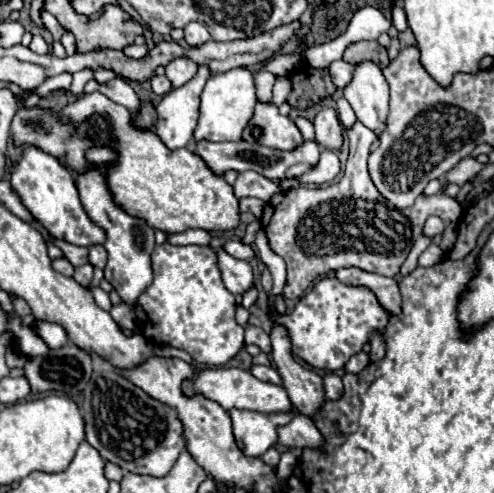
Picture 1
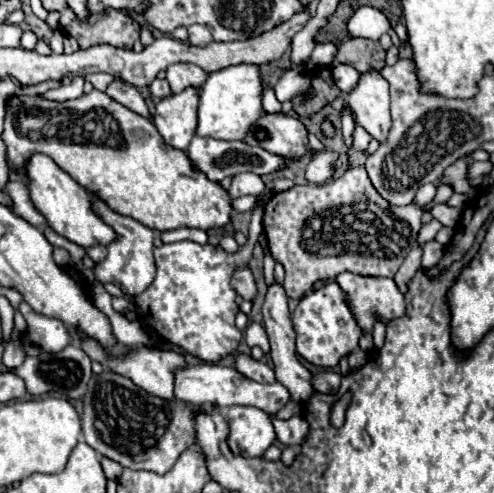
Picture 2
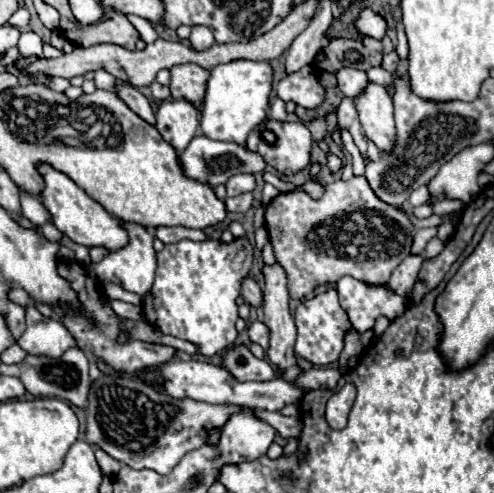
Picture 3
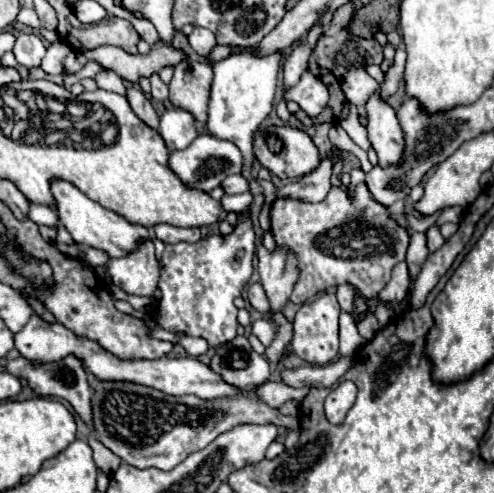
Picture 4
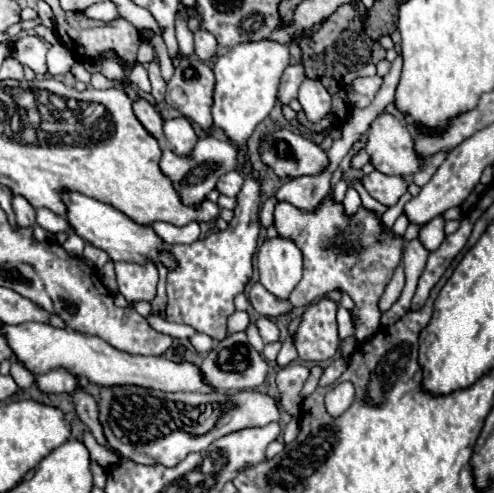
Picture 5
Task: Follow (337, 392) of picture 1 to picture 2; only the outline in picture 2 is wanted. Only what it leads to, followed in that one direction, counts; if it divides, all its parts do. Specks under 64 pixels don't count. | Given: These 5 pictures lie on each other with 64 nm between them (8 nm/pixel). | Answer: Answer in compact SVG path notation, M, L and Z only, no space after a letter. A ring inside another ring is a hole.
M326 370L314 376L314 388L322 394L336 394L336 390L340 388L340 374Z

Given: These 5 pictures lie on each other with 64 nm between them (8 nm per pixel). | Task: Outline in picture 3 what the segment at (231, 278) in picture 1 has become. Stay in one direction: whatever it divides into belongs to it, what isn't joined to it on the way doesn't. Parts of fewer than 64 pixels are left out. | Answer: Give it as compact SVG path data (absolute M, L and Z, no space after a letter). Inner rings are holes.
M246 276L242 280L240 292L242 292L244 302L248 302L250 306L262 306L262 290L260 290L260 286L250 276Z

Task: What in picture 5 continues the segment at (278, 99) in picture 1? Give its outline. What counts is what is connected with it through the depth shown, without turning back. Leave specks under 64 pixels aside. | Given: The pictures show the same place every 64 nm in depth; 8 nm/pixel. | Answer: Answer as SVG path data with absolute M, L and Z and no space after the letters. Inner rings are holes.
M304 78L298 90L298 102L302 104L302 110L306 112L310 122L318 122L330 112L330 94L320 80Z

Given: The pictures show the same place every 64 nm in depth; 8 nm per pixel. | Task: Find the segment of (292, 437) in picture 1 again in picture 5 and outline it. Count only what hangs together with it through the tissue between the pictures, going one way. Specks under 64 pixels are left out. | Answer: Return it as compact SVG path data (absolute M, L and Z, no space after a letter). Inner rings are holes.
M102 386L98 414L106 444L116 454L136 464L162 464L166 468L176 466L192 452L206 450L214 440L230 432L280 420L278 404L268 394L166 394L140 386Z

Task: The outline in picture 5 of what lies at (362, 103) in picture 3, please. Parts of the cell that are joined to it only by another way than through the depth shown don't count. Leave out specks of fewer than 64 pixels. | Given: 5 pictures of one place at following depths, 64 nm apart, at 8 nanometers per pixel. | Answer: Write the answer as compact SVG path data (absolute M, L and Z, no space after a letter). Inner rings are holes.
M380 112L370 124L366 152L374 168L384 174L412 176L422 168L422 160L414 154L410 128L388 112Z

